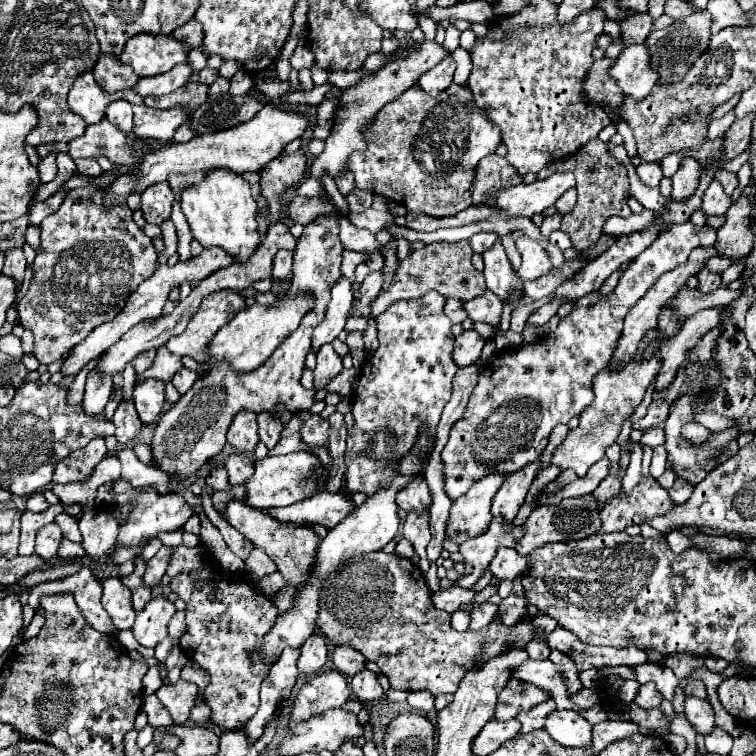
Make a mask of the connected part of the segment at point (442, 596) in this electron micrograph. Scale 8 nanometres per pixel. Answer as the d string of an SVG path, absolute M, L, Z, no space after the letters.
M453 586L449 590L439 590L431 596L433 606L437 606L439 610L445 610L449 614L453 614L455 610L459 610L463 604L469 604L473 600L475 592L473 590L465 590L459 586Z

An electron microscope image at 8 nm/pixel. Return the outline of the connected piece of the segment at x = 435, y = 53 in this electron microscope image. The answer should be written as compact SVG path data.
M425 40L425 42L421 42L421 50L413 52L413 54L401 58L401 60L395 60L395 62L383 66L377 72L369 72L361 82L357 82L355 86L347 88L343 92L343 98L341 98L341 110L337 112L337 124L333 128L333 134L325 140L323 154L315 158L313 166L311 166L311 174L315 178L321 178L325 170L331 176L335 176L337 172L345 170L345 164L347 164L347 158L349 158L351 152L355 152L355 150L367 150L367 144L363 142L363 134L359 132L359 128L363 124L371 122L371 118L377 114L379 108L383 108L387 102L393 102L399 94L403 94L403 90L407 90L409 86L413 86L423 72L431 70L445 56L447 56L447 52L445 52L443 46L439 46L433 40Z

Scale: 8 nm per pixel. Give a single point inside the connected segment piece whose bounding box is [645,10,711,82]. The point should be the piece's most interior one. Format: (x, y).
(672, 50)

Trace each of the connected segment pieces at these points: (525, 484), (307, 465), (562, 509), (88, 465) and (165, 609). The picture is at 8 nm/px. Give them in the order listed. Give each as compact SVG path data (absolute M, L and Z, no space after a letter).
M537 458L535 462L523 466L523 470L509 474L493 498L491 514L493 516L503 514L507 520L513 520L517 516L519 508L523 506L525 496L533 484L533 480L537 478L537 474L541 470L543 470L543 464L541 464L541 458Z
M293 452L287 456L267 456L265 460L257 460L255 474L251 476L251 482L245 484L247 488L245 504L259 510L275 506L291 506L315 494L317 480L321 474L323 474L323 464L315 454Z
M587 494L587 496L581 496L581 498L565 498L559 504L539 506L525 520L527 534L519 540L515 550L521 556L527 556L531 550L535 550L535 548L539 548L539 546L543 546L547 542L571 542L571 540L589 538L601 528L599 512L601 512L601 506L599 506L599 502L597 502L597 498L593 494Z
M96 438L89 442L83 450L71 452L59 466L55 466L53 482L67 484L67 482L85 482L95 466L106 456L107 449L103 438Z
M161 594L141 610L133 624L133 636L141 646L155 648L167 636L167 624L175 614L175 606Z

